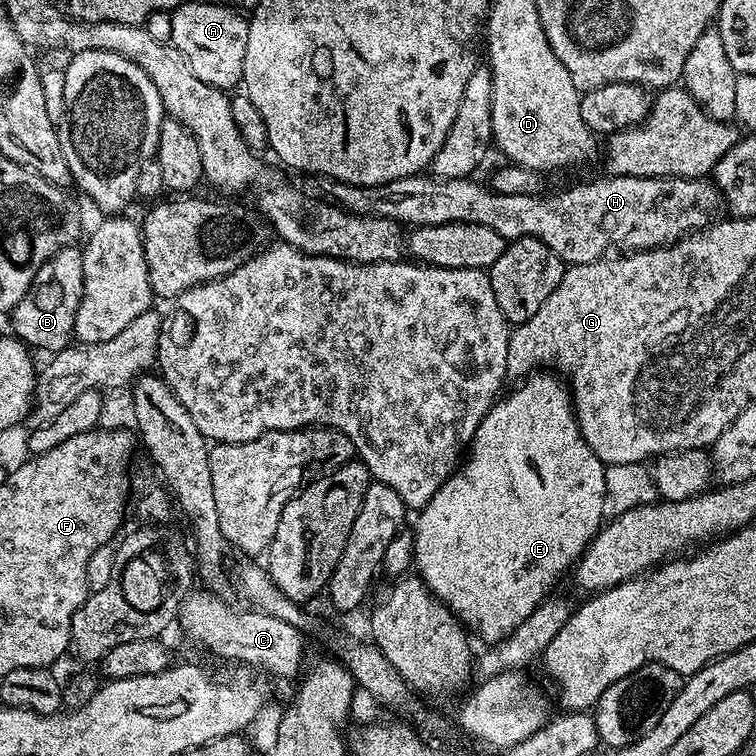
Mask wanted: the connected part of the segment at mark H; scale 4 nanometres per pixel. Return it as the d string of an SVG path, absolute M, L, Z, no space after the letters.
M421 174L398 178L389 184L378 186L354 186L327 178L319 181L325 197L331 198L340 207L359 216L377 216L383 220L394 220L404 226L438 226L440 223L477 223L497 231L508 242L529 236L546 242L554 254L565 265L585 264L601 259L613 249L625 253L645 252L648 248L662 248L676 243L677 240L700 229L708 227L721 215L722 197L715 183L708 178L691 180L685 176L614 176L604 174L601 180L592 180L589 184L576 184L565 192L556 192L553 196L537 194L498 194L475 184L475 179L441 180L439 176Z

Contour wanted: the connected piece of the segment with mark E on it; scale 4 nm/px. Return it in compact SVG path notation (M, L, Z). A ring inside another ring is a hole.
M532 374L517 384L520 385L508 397L505 395L497 399L496 403L489 408L482 422L477 426L476 432L470 437L472 449L469 452L467 449L466 459L449 476L448 481L438 489L434 498L430 498L427 506L419 509L417 516L420 517L416 520L416 528L414 527L415 571L424 581L424 585L432 591L433 596L464 625L465 629L473 633L476 631L485 640L483 643L488 646L496 644L499 640L505 640L515 628L522 626L522 622L526 622L526 618L530 618L530 614L534 614L536 607L543 600L547 600L555 589L552 587L555 586L556 579L567 568L569 571L575 565L606 520L604 514L606 482L603 480L606 465L598 458L598 454L594 454L594 450L590 450L590 446L586 446L582 438L580 423L576 421L571 391L554 374Z

